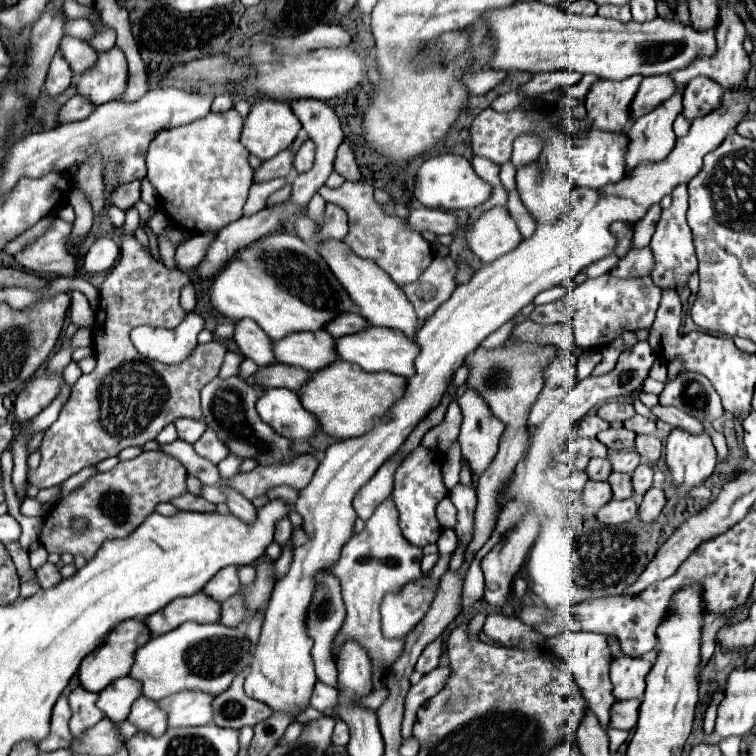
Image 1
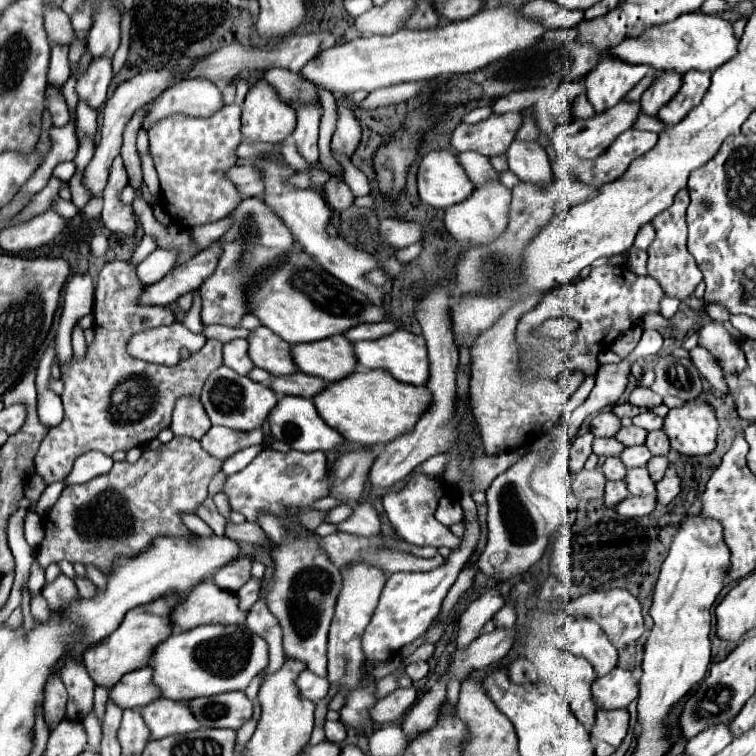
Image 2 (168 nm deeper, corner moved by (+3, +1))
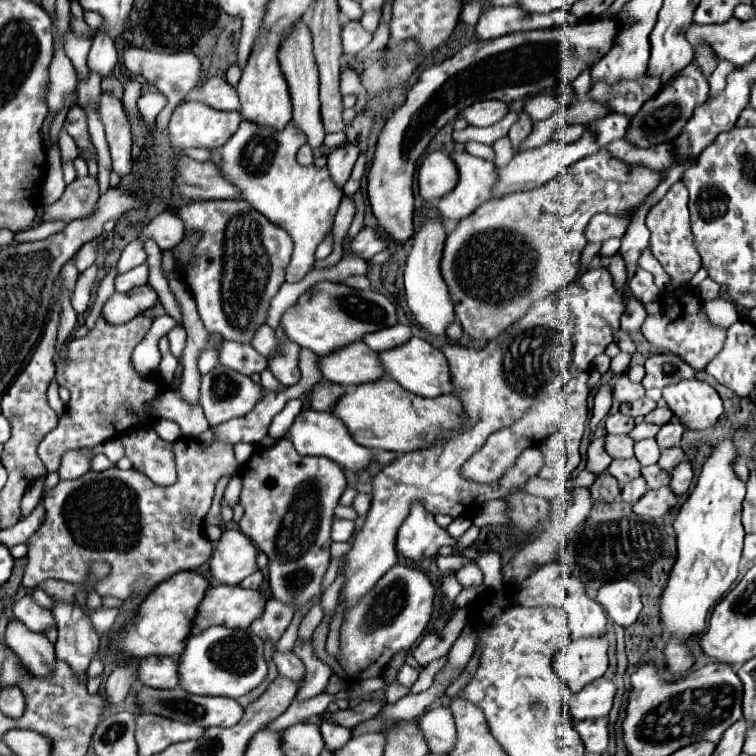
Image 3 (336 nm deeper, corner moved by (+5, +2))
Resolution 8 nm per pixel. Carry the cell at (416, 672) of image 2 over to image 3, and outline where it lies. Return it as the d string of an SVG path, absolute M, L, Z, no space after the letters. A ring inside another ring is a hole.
M404 664L404 666L400 668L400 672L398 672L398 682L410 688L410 686L418 680L418 674L420 674L420 670L418 670L418 668L412 668L412 666Z

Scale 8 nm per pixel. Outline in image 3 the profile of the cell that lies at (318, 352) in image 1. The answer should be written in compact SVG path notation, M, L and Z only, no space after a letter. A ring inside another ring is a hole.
M352 342L350 346L342 346L342 350L334 350L334 354L320 356L318 368L326 380L340 386L356 386L384 376L378 354L364 342Z

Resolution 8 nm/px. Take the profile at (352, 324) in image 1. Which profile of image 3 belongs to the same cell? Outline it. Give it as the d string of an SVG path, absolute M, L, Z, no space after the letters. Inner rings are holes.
M398 324L398 326L390 326L386 330L378 330L374 334L366 334L366 338L362 340L366 346L370 346L372 350L376 352L382 352L382 350L390 350L394 346L400 346L402 342L406 342L410 338L410 328L404 326L404 324Z

